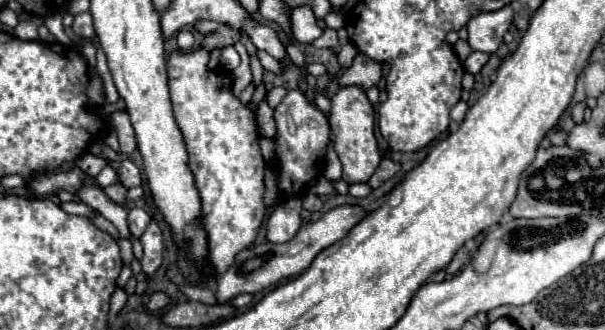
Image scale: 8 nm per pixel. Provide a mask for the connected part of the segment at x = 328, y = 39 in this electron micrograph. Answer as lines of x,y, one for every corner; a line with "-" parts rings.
319,21
319,27
323,29
323,35
313,43
315,47
339,47
339,43
337,43
337,33
335,33
335,29
329,29
323,21

